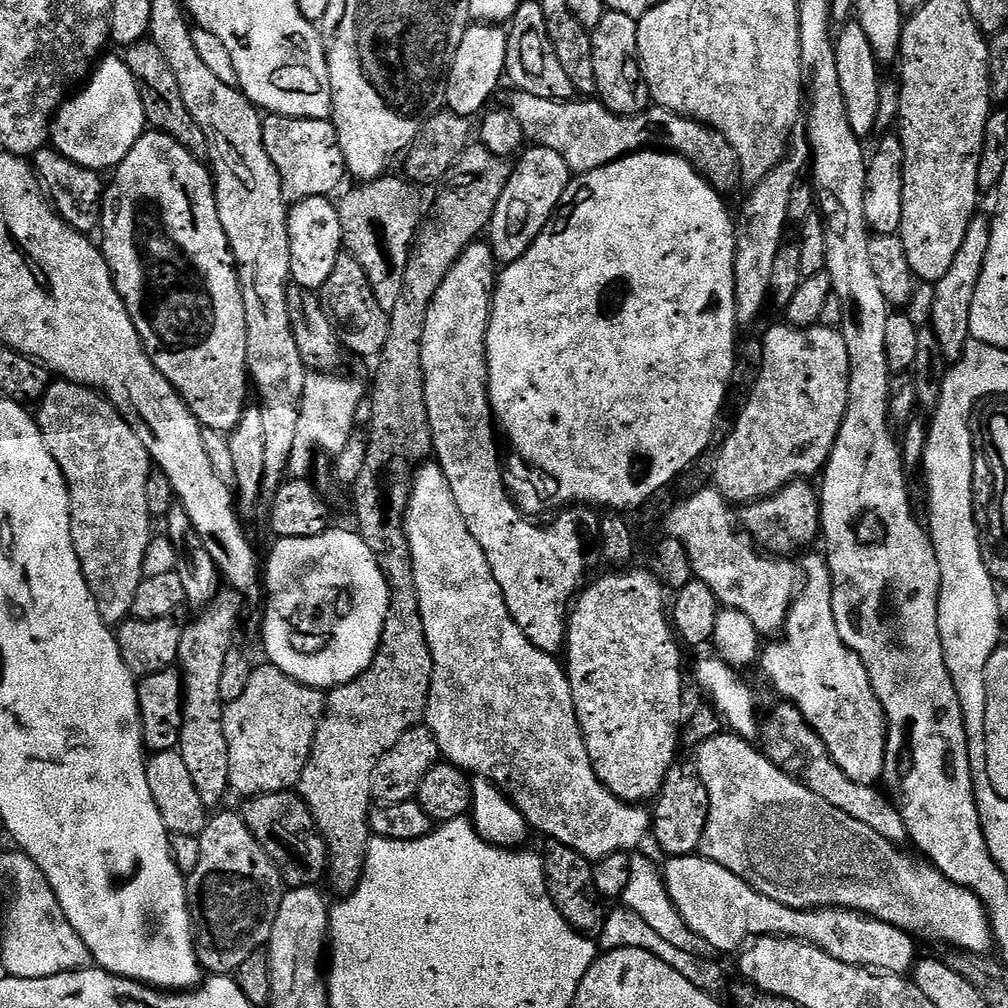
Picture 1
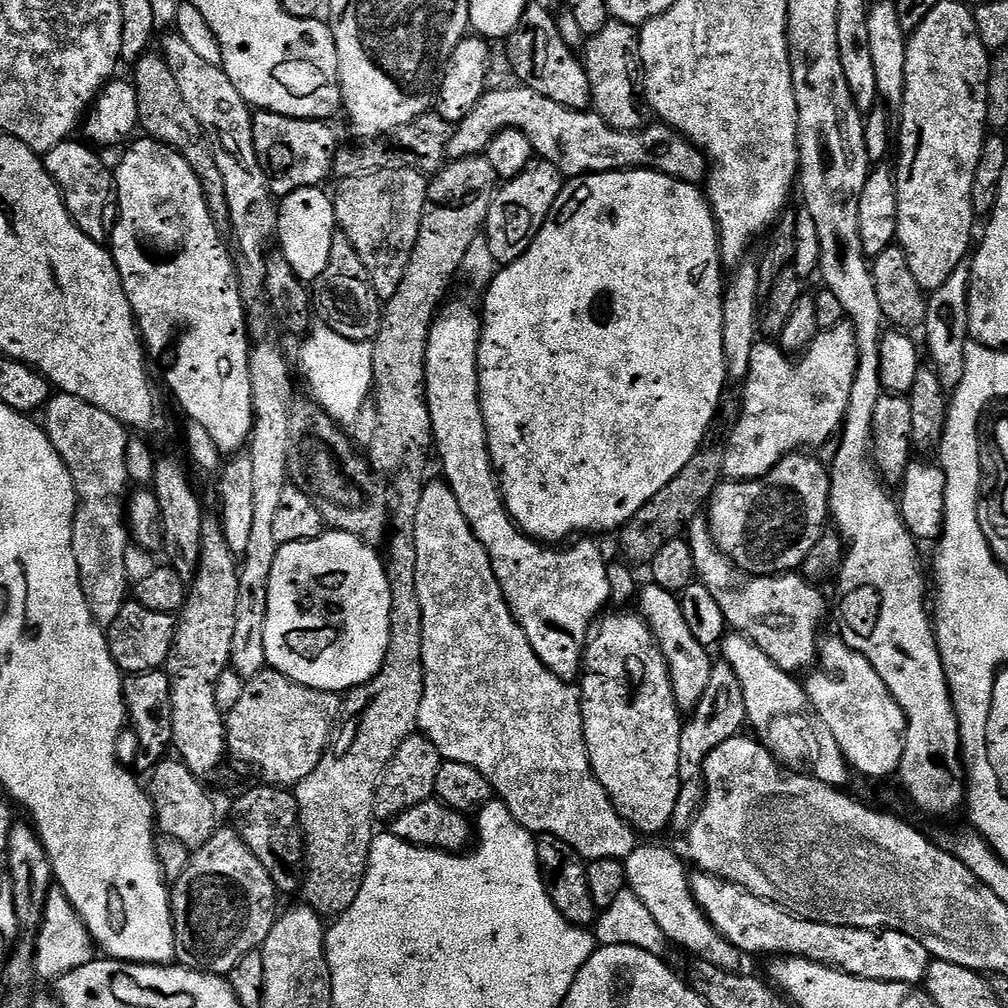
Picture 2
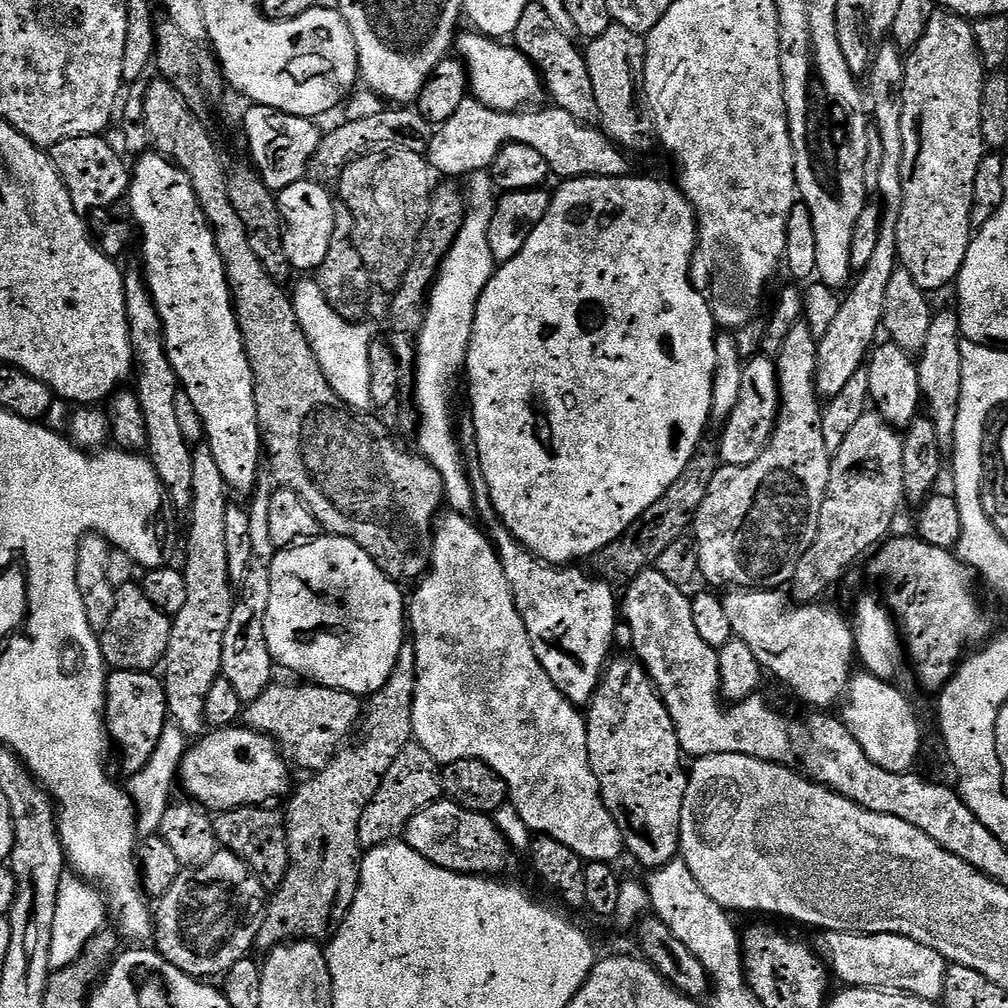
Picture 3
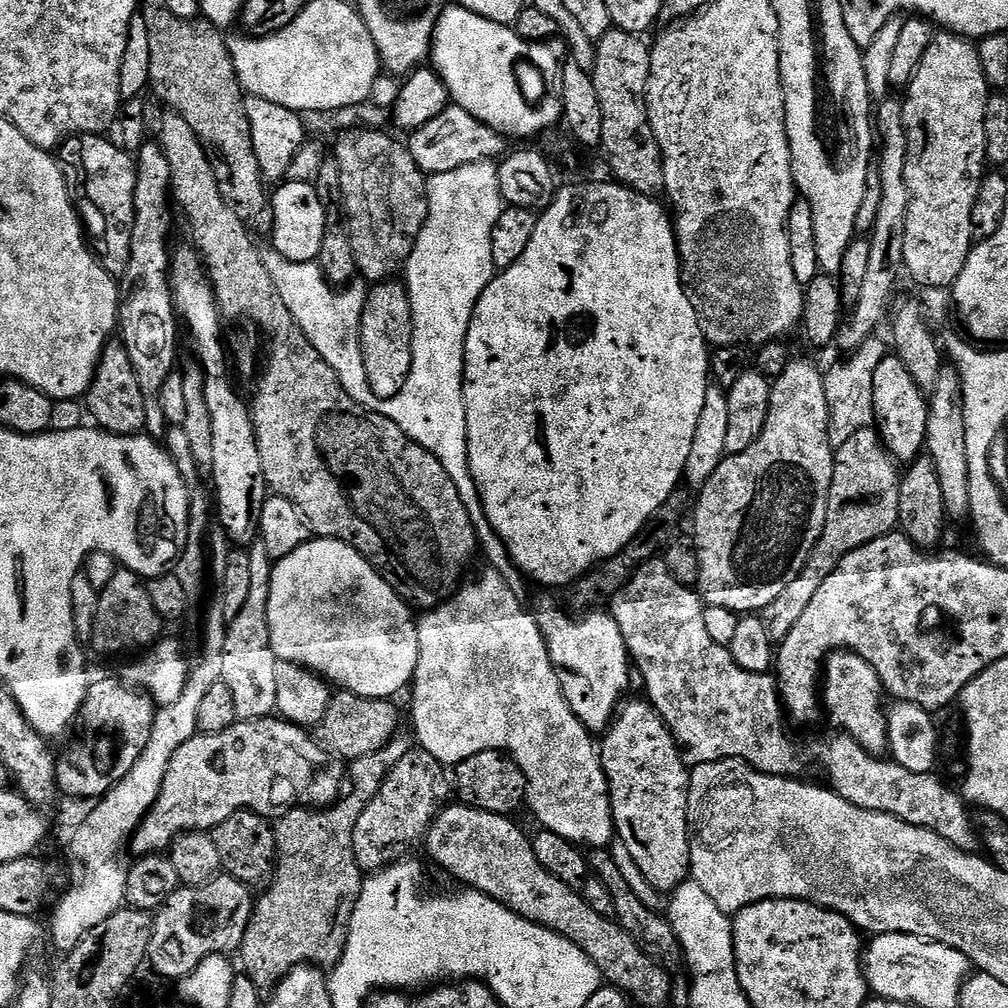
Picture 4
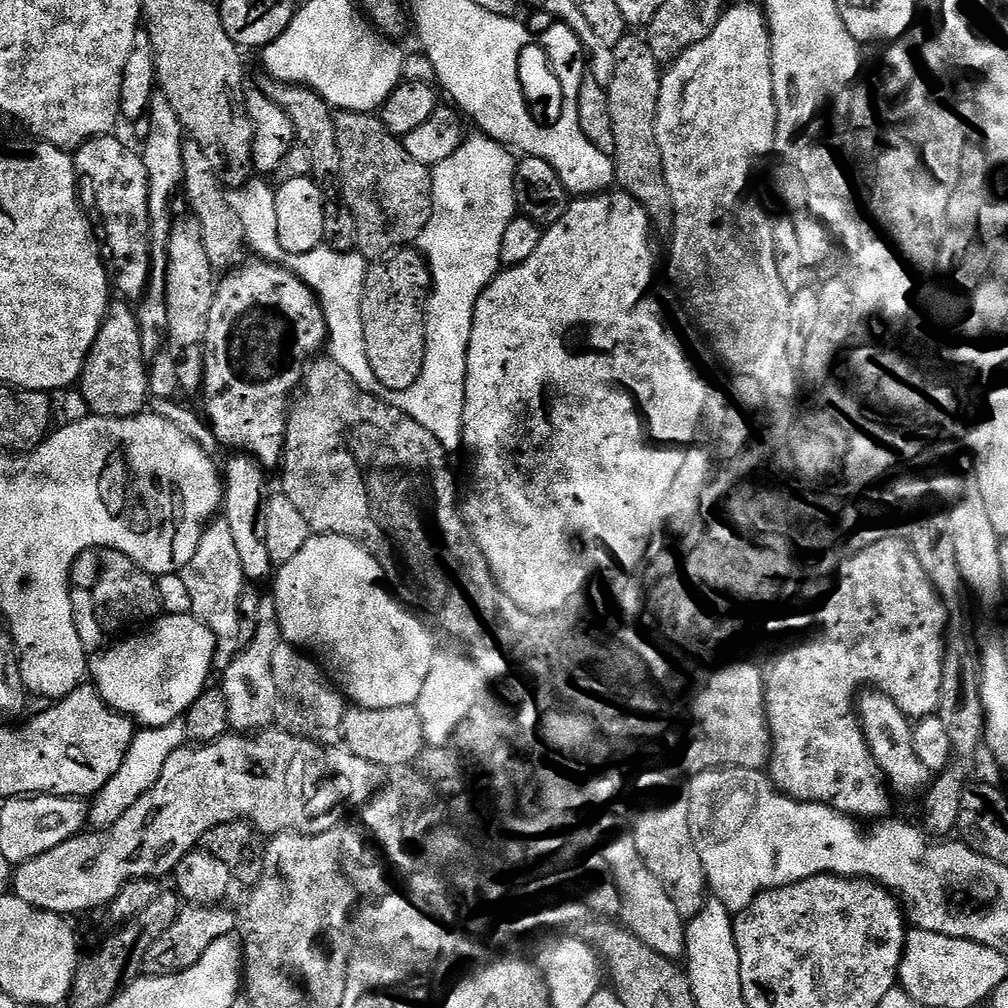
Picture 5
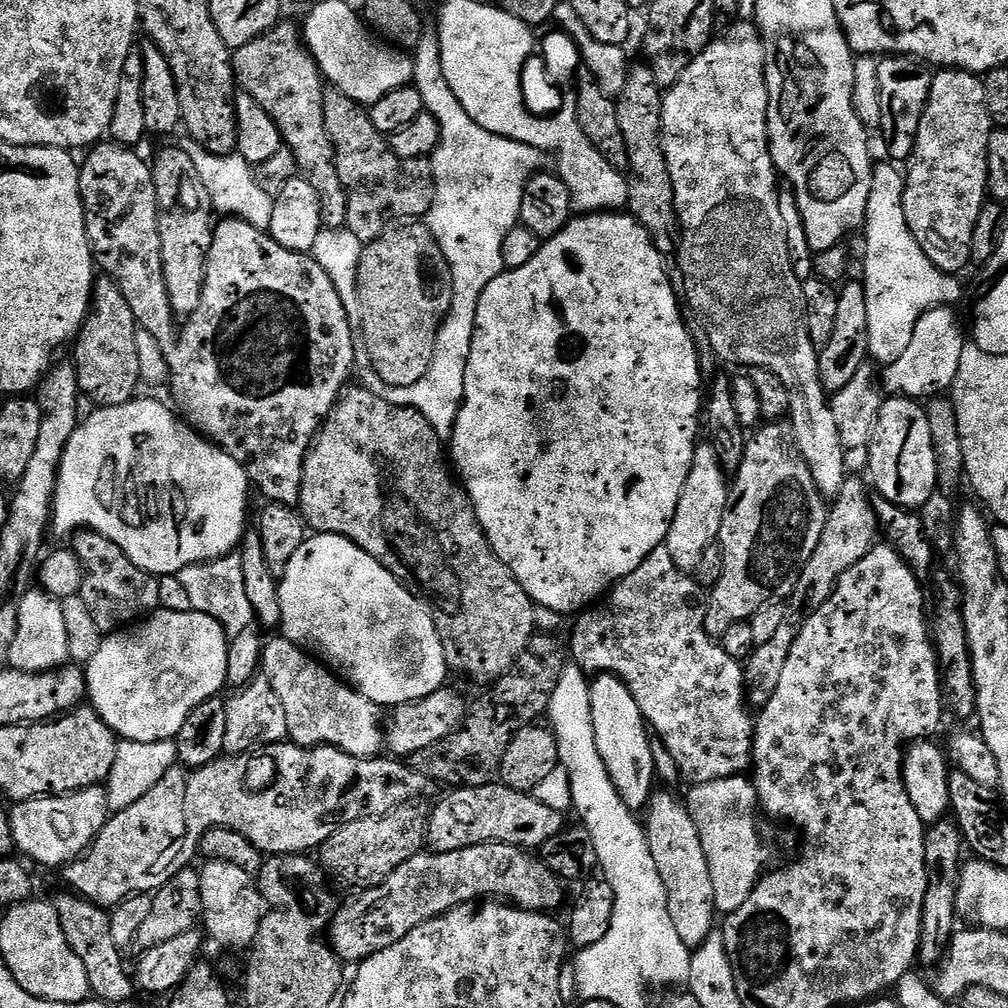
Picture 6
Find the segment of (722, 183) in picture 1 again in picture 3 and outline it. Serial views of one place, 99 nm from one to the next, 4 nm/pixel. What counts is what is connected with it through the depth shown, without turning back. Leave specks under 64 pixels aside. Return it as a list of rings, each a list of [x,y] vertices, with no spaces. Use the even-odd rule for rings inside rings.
[[[475,98],[464,100],[462,106],[454,110],[454,115],[435,129],[426,155],[432,171],[441,177],[471,178],[487,173],[501,150],[511,144],[538,150],[538,154],[546,158],[549,173],[556,175],[557,172],[560,178],[626,176],[630,172],[629,153],[604,135],[599,127],[578,122],[578,118],[566,114],[566,110],[544,106],[539,110],[499,112]]]

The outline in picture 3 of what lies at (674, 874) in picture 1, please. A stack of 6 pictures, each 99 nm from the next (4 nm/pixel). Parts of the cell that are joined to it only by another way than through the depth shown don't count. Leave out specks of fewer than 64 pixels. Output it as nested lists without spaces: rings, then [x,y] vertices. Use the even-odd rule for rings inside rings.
[[[830,932],[823,939],[823,955],[830,965],[831,975],[838,976],[841,985],[882,988],[933,1002],[939,1001],[944,995],[949,961],[930,946],[922,946],[898,934],[865,936],[859,932]]]

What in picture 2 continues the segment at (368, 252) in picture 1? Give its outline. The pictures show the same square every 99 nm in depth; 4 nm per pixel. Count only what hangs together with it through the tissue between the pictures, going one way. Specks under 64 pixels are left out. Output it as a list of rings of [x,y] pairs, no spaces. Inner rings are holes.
[[[393,168],[387,176],[388,196],[379,196],[368,178],[357,179],[351,185],[352,196],[344,192],[334,196],[339,231],[354,242],[354,250],[358,250],[358,258],[362,258],[362,266],[368,271],[368,281],[382,302],[394,298],[398,286],[402,286],[402,274],[406,274],[414,242],[418,242],[420,219],[428,201],[430,183],[425,173],[410,168]]]

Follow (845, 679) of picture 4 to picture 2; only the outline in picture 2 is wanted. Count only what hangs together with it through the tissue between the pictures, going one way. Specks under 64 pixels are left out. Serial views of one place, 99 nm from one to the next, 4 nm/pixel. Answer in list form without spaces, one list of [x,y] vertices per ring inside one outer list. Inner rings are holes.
[[[697,518],[687,525],[686,539],[694,554],[696,580],[704,584],[706,590],[710,590],[710,594],[714,594],[732,632],[740,632],[746,638],[750,638],[750,642],[754,642],[754,646],[758,646],[758,650],[762,650],[762,654],[766,654],[766,658],[770,658],[770,662],[777,664],[784,672],[800,674],[803,668],[811,669],[817,663],[816,631],[824,620],[824,611],[827,610],[828,604],[813,581],[805,580],[800,574],[752,576],[749,572],[743,572],[732,559],[720,552],[712,537],[712,531],[708,528],[708,521],[704,518]]]

